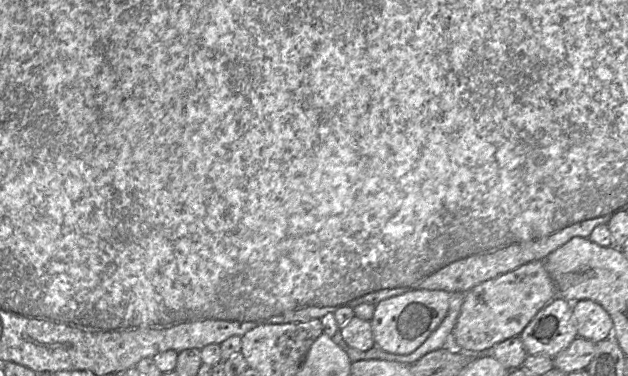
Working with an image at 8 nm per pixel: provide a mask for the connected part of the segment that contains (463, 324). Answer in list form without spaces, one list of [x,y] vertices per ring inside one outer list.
[[[532,261],[469,290],[451,334],[451,345],[466,353],[480,353],[509,338],[520,336],[539,310],[557,297],[556,286],[544,261]]]

